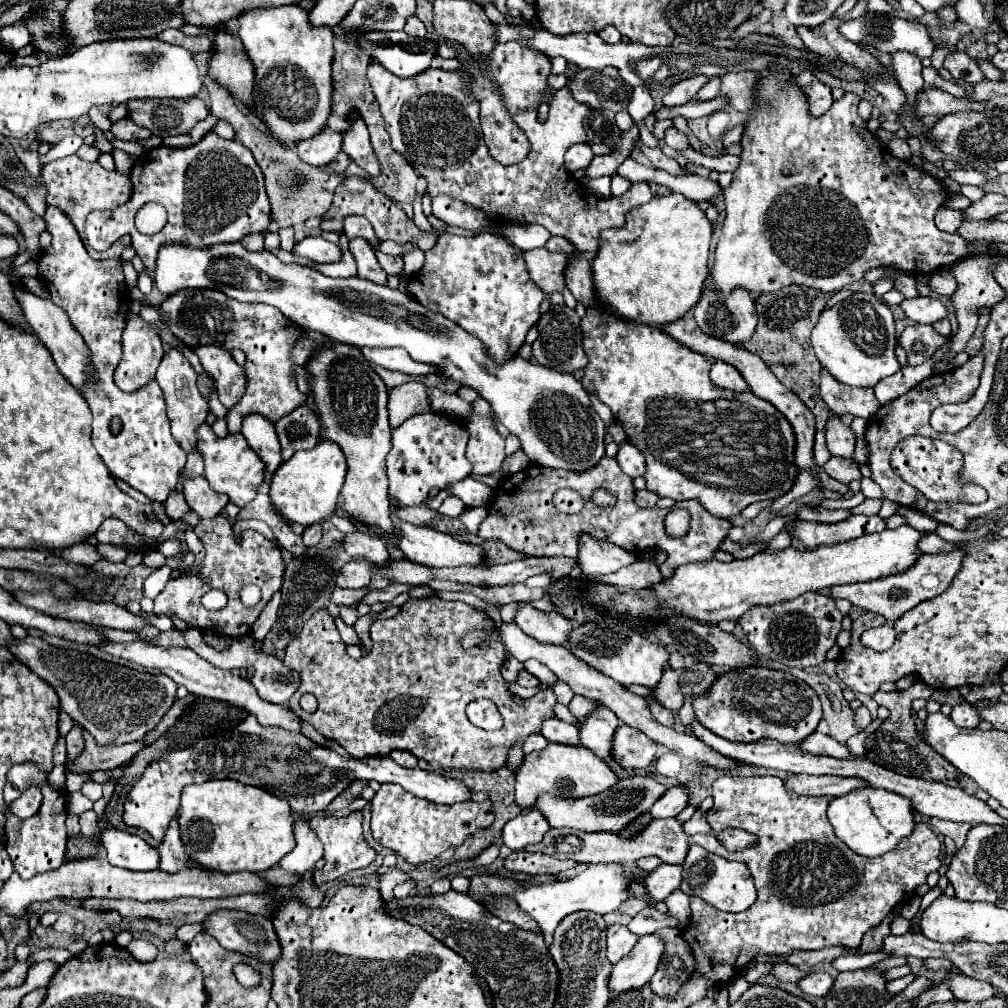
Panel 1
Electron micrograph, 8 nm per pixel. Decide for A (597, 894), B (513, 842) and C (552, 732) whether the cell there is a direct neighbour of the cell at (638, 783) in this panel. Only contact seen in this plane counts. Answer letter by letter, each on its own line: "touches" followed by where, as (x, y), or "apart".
A: apart
B: touches (543, 816)
C: apart

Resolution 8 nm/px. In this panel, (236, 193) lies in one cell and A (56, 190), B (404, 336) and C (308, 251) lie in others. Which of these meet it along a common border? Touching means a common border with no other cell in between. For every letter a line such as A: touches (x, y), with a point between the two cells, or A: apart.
A: touches (116, 206)
B: touches (189, 246)
C: apart

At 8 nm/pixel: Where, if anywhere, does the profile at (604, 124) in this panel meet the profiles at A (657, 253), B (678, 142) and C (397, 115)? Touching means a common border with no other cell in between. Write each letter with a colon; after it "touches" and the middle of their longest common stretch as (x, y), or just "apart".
A: apart
B: apart
C: touches (583, 126)

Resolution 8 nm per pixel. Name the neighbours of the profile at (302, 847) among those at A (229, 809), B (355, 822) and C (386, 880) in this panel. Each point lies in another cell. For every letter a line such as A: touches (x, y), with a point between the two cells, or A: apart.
A: touches (294, 842)
B: touches (316, 835)
C: apart

